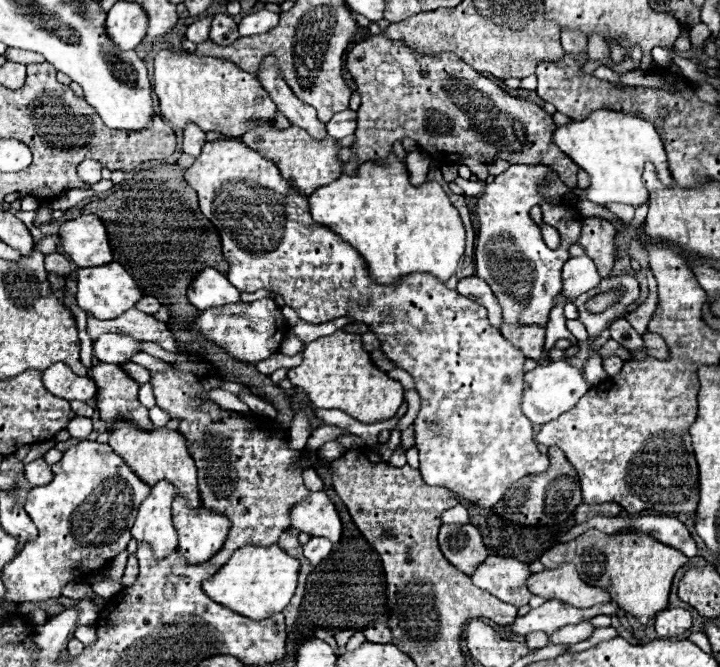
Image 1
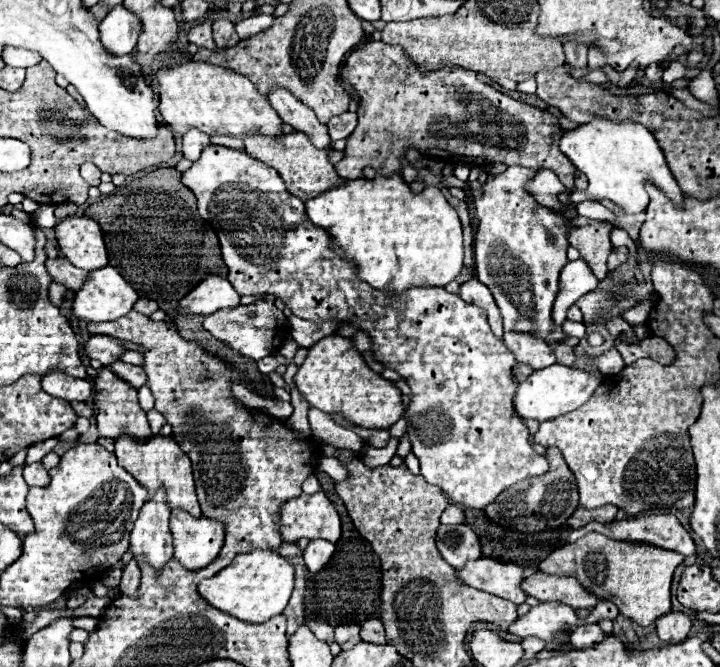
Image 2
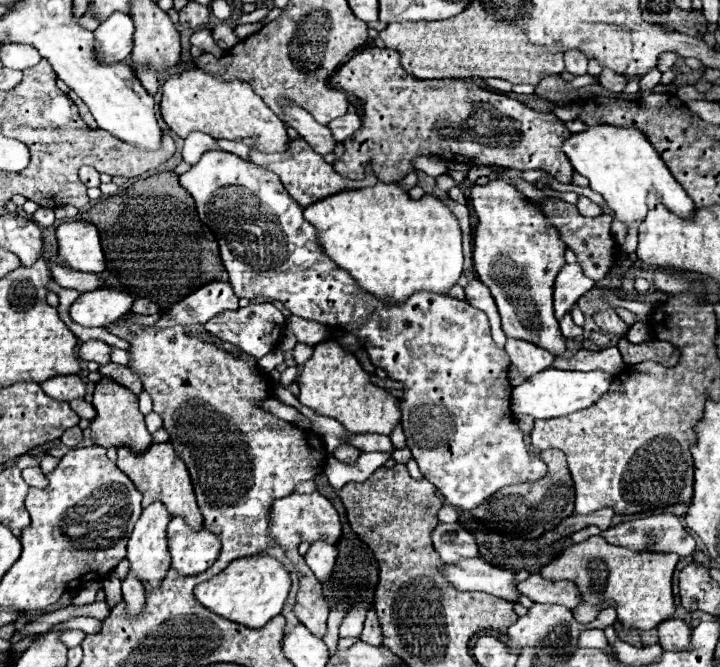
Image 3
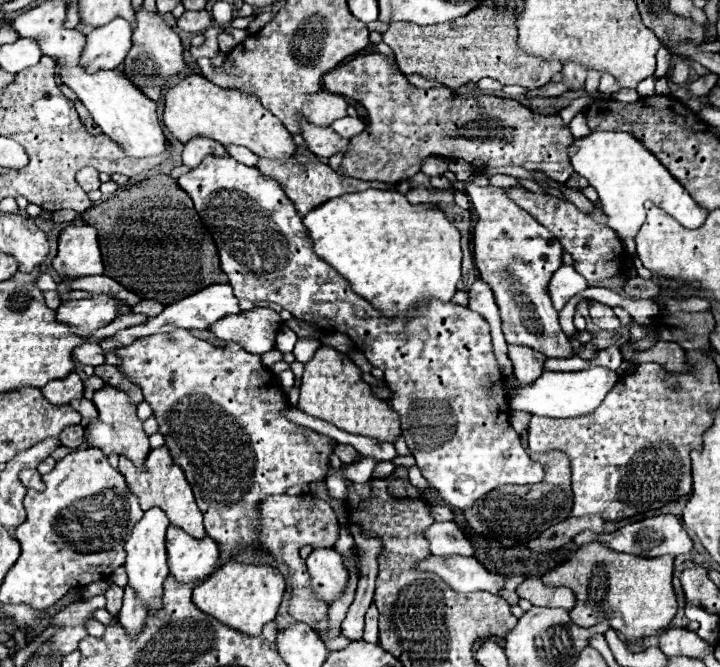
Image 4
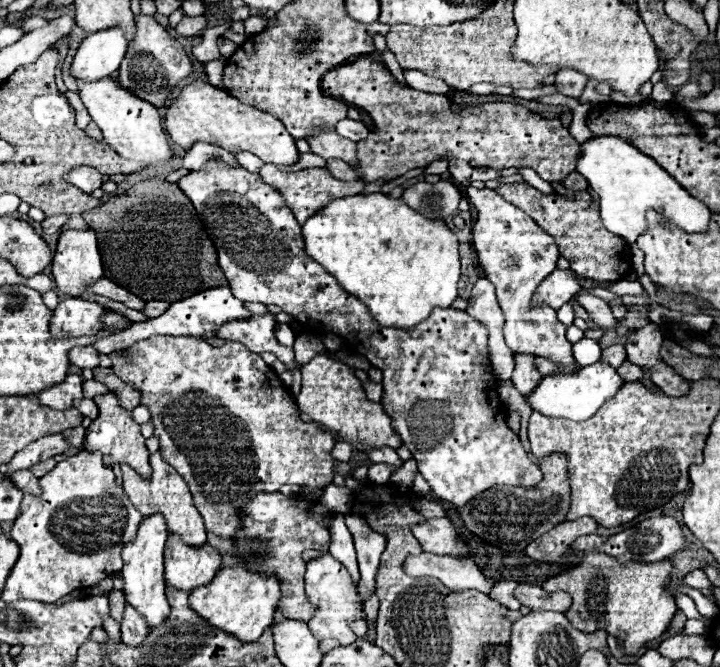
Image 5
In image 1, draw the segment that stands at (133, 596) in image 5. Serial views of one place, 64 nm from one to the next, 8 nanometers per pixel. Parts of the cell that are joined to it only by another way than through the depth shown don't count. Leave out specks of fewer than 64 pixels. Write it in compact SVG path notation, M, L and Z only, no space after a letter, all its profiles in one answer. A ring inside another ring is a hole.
M160 480L152 486L152 492L138 508L138 516L132 526L132 536L138 542L148 542L154 556L160 560L178 546L178 532L172 524L172 500L176 488L168 480Z

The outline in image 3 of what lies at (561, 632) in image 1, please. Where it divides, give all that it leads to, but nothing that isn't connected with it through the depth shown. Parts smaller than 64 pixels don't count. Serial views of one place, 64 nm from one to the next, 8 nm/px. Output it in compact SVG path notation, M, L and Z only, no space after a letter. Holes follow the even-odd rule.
M582 630L580 636L578 636L578 646L594 646L594 648L606 648L606 636L604 636L604 630Z

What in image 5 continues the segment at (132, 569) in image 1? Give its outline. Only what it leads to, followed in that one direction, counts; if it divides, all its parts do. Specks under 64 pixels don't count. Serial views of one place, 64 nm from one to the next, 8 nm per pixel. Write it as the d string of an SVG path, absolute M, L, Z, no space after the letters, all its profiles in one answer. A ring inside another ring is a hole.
M126 602L126 608L124 608L124 618L122 618L122 640L126 640L126 644L142 644L144 642L144 636L148 634L148 626L146 626L146 620L144 616Z

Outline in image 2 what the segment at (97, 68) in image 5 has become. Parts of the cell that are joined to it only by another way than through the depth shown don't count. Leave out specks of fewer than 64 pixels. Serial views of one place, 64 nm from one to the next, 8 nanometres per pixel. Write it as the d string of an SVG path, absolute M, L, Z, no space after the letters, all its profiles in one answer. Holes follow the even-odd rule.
M114 6L108 16L100 22L100 38L108 52L116 56L124 56L134 52L138 36L142 30L142 22L134 12L126 6Z

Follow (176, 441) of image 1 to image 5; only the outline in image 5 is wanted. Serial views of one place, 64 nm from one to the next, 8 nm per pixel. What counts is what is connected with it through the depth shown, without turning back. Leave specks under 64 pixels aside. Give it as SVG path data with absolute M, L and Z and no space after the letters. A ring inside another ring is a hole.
M160 452L150 454L150 466L152 466L152 476L146 480L140 474L136 474L128 464L122 464L122 478L124 478L124 492L128 494L128 498L132 500L132 504L142 512L142 516L150 516L154 512L164 514L166 524L168 524L168 532L180 534L184 538L186 544L190 546L200 546L206 542L206 530L204 530L204 522L200 512L194 508L194 500L192 494L186 486L186 482L182 480L182 476L170 468L170 464L166 464L162 460Z

